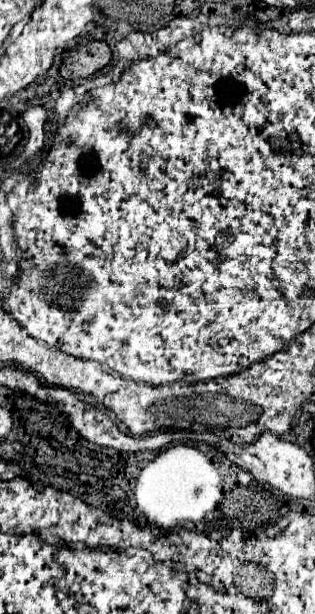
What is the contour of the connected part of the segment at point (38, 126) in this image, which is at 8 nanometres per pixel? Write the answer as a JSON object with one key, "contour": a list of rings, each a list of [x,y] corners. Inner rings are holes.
{"contour":[[[31,107],[23,113],[25,125],[29,129],[29,141],[23,149],[25,157],[35,155],[41,147],[43,147],[43,139],[45,139],[45,121],[47,121],[47,111],[43,107]]]}

